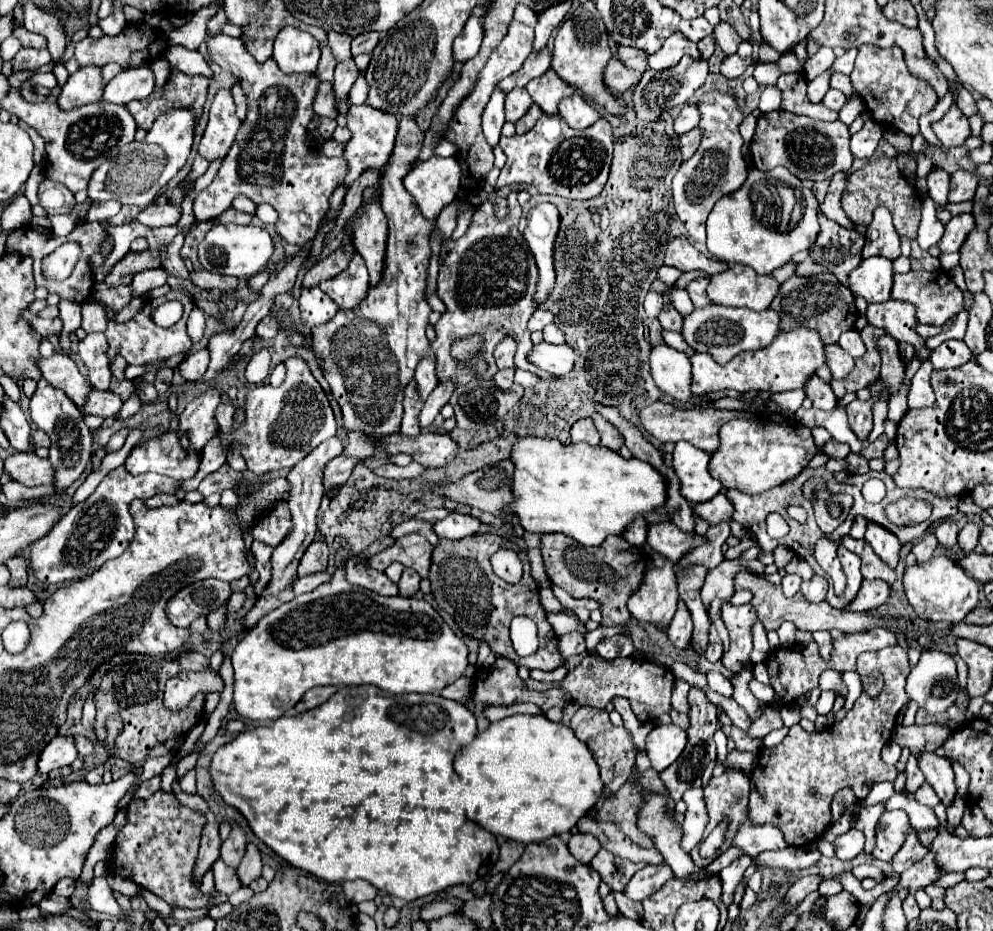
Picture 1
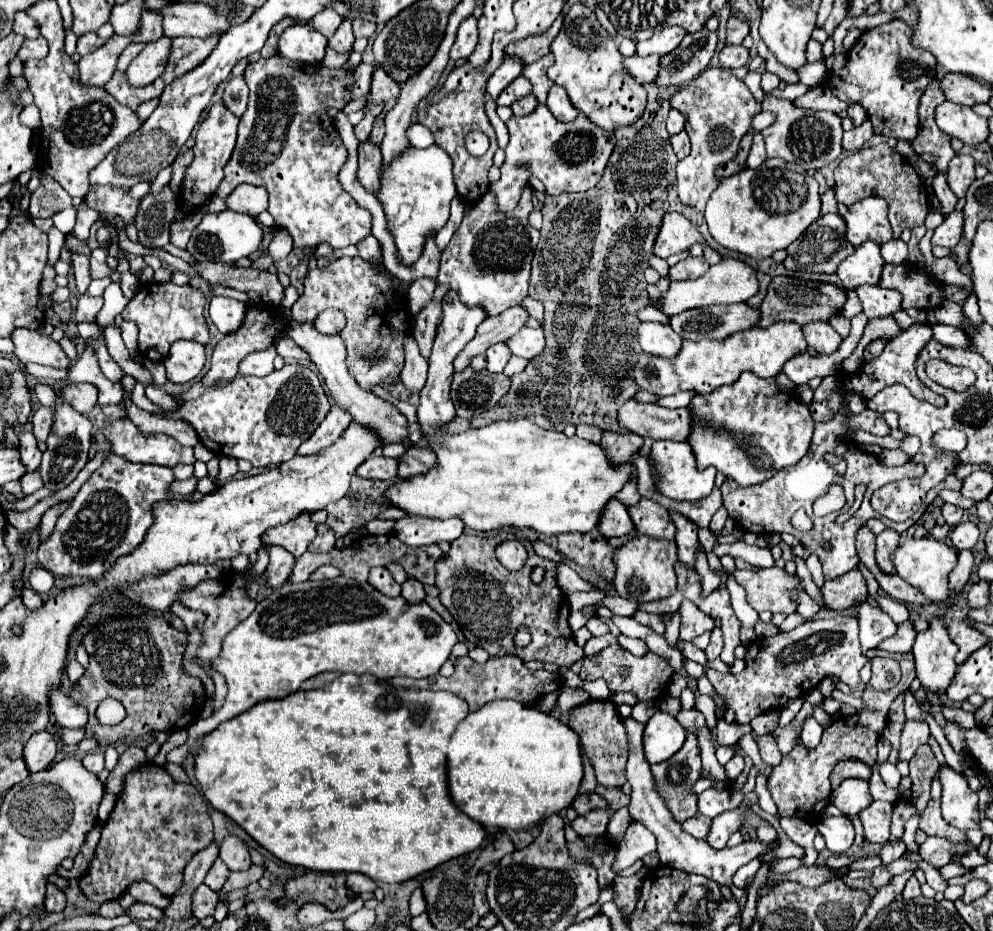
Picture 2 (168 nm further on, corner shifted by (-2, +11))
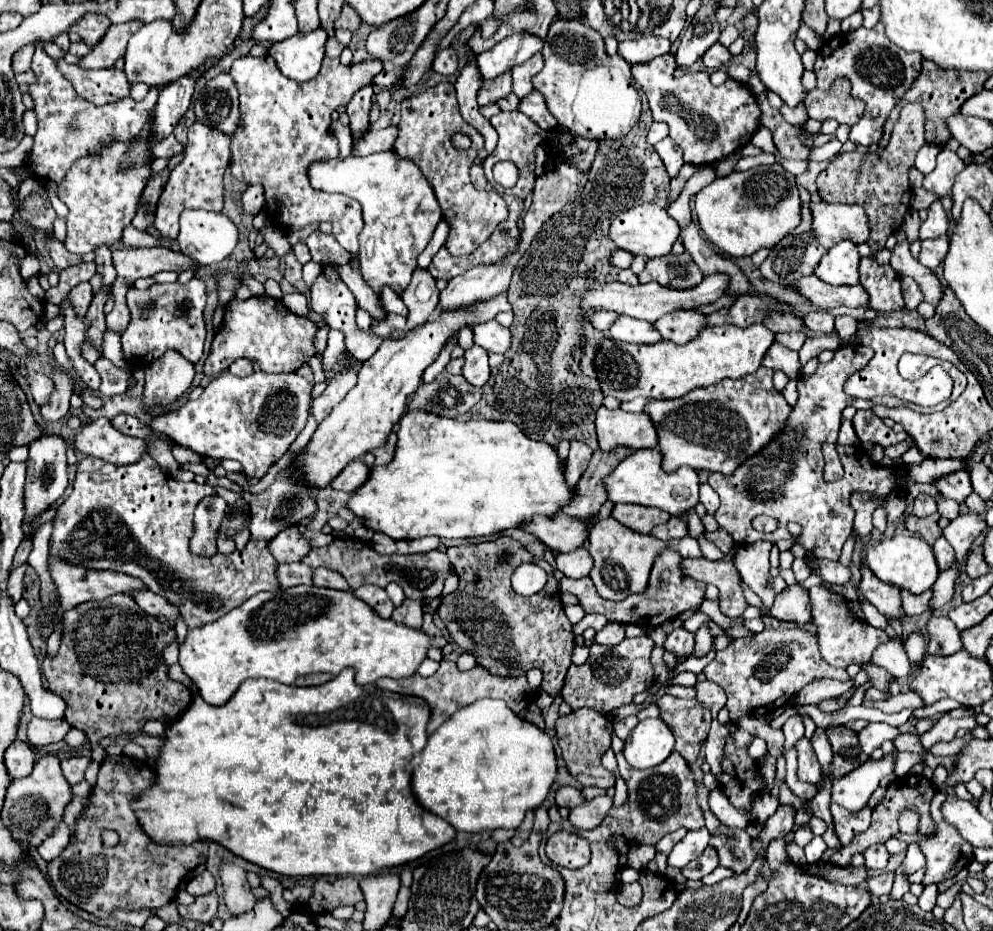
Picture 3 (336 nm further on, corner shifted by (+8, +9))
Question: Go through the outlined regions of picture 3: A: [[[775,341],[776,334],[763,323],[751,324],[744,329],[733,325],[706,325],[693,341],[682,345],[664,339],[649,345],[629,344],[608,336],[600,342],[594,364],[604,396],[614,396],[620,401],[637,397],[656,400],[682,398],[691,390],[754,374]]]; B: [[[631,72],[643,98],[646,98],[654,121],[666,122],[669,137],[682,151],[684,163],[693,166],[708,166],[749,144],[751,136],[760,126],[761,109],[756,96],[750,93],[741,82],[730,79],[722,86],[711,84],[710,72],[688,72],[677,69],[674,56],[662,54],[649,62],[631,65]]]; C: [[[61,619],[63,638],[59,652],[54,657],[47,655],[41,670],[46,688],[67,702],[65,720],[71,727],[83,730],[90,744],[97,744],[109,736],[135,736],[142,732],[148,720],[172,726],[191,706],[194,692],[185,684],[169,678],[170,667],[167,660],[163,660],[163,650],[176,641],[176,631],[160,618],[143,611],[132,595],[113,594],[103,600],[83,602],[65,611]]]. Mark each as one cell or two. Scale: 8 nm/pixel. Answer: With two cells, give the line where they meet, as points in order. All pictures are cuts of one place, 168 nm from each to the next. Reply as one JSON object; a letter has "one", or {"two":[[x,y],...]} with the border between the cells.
{"A":"one","B":"one","C":"one"}

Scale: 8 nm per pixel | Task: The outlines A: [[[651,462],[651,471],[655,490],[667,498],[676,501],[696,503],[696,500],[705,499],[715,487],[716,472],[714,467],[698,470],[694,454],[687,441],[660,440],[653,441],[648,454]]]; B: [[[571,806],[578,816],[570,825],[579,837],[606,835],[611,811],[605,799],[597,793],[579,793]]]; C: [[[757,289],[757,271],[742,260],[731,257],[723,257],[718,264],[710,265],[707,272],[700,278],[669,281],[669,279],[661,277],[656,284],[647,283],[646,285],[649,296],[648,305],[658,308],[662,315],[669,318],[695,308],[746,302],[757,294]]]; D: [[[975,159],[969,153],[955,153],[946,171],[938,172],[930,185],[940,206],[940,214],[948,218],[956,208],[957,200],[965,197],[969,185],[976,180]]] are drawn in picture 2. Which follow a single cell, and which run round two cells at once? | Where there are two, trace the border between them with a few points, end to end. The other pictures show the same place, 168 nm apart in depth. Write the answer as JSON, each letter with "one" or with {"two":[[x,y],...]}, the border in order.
{"A":"one","B":{"two":[[607,809],[595,807],[578,815]]},"C":{"two":[[670,281],[665,291],[655,300],[649,299]]},"D":{"two":[[945,171],[945,183],[958,197]]}}

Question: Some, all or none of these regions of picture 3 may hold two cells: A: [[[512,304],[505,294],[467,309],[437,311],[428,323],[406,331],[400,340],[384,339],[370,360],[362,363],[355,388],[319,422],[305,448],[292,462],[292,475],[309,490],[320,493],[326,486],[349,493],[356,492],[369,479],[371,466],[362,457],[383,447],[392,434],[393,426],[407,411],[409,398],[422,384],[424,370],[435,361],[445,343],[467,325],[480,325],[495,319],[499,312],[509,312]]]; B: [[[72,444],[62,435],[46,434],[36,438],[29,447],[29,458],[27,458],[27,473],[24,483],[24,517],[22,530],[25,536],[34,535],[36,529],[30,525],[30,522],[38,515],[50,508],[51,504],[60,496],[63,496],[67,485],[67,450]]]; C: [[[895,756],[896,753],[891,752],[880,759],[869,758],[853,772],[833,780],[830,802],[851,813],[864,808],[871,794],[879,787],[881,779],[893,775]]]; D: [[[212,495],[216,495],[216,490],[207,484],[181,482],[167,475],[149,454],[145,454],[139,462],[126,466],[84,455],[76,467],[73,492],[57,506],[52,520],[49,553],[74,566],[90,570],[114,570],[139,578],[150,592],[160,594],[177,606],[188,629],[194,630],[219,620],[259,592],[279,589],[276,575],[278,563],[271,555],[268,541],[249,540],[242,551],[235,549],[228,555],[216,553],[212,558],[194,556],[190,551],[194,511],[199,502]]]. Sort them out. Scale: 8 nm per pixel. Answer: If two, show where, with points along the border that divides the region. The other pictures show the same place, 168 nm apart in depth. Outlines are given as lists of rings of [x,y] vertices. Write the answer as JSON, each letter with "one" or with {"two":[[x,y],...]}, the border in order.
{"A":{"two":[[361,459],[356,458],[352,460],[330,482],[331,484]]},"B":"one","C":"one","D":"one"}

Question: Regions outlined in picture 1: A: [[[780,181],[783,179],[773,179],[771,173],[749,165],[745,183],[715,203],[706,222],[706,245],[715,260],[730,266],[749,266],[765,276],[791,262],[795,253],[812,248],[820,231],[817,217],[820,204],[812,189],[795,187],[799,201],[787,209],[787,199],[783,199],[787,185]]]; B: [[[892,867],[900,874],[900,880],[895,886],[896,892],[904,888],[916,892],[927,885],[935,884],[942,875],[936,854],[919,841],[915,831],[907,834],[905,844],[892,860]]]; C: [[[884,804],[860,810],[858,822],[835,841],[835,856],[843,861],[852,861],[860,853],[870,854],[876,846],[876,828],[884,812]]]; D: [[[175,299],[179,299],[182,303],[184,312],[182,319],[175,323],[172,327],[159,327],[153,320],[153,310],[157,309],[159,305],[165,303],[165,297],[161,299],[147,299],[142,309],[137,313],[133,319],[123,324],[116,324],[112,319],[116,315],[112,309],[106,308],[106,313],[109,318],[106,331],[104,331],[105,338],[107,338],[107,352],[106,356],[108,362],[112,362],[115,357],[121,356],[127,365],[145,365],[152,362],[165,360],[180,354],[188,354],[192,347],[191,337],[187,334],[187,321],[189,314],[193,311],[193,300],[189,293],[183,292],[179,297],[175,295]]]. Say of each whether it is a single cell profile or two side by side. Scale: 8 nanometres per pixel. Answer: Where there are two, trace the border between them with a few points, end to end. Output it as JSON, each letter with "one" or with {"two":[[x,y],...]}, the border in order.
{"A":"one","B":{"two":[[930,851],[915,862],[900,874]]},"C":{"two":[[855,827],[864,835],[864,852]]},"D":"one"}

